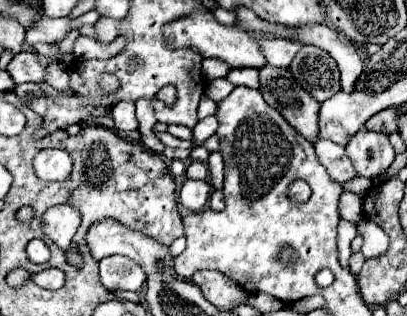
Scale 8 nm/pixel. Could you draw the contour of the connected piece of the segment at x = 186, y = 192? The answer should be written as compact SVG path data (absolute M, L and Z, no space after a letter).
M186 179L180 189L180 203L190 211L202 211L210 199L210 185L206 181Z

